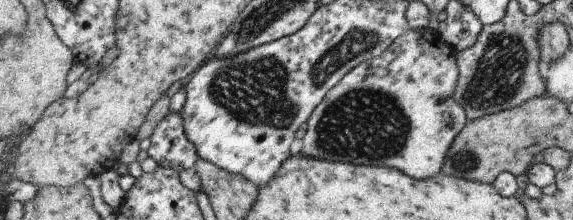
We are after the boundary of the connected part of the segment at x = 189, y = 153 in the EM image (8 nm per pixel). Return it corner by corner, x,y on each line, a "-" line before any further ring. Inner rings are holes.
169,112
150,138
148,155
159,165
174,170
196,168
200,155
186,136
182,113

